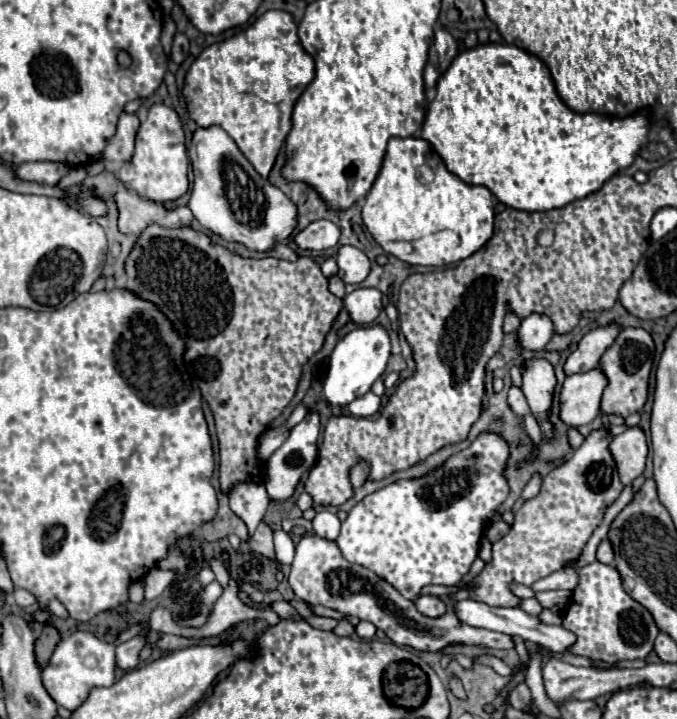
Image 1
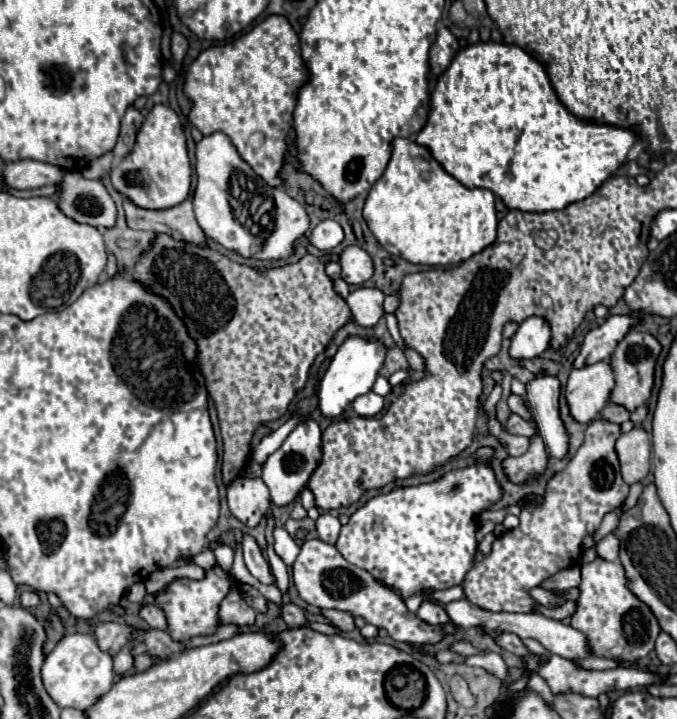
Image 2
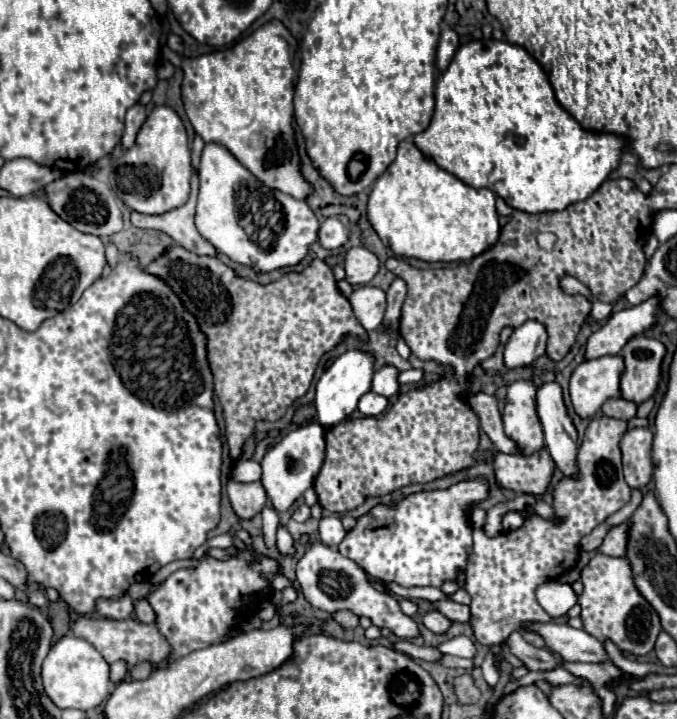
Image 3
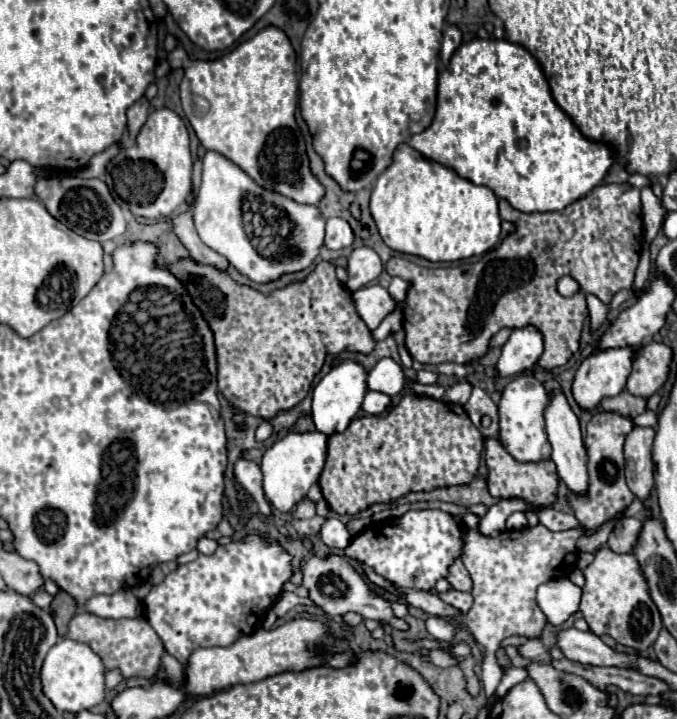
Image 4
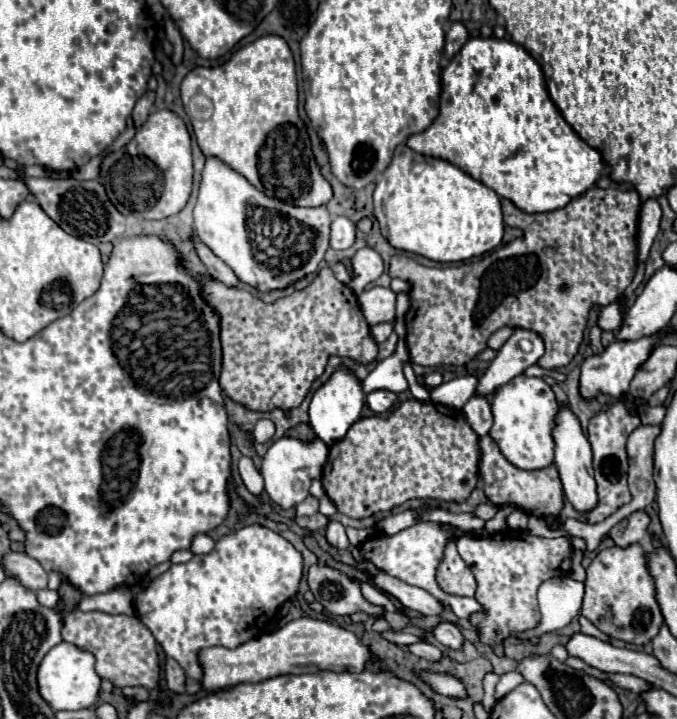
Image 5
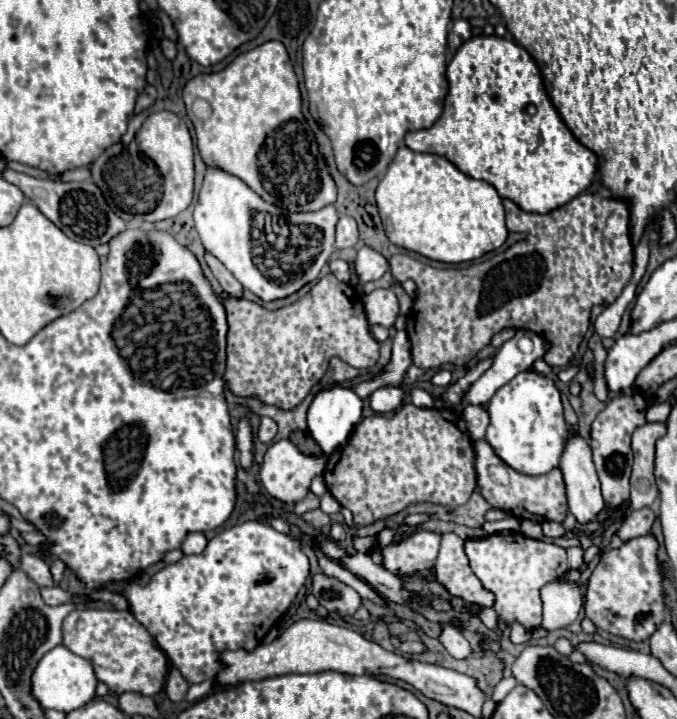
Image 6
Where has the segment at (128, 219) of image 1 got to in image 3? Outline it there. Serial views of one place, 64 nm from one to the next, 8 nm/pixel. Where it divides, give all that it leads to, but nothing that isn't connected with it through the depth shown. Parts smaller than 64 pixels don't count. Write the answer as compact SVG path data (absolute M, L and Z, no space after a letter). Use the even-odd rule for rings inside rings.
M196 134L191 148L192 166L195 167L191 178L191 193L184 206L174 208L174 210L164 212L164 214L154 214L154 216L140 214L140 212L132 210L130 216L132 216L132 224L136 228L160 230L160 232L168 234L176 244L184 246L186 250L192 250L192 252L204 254L204 256L208 256L208 254L216 256L214 246L200 236L195 224L195 210L200 184L198 167L204 144L201 137Z

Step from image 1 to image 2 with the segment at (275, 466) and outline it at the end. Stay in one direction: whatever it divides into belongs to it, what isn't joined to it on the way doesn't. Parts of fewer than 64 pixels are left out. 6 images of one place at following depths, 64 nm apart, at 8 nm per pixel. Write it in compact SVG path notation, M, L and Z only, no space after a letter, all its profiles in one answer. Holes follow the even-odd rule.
M308 418L304 422L300 422L290 436L284 440L284 444L268 456L266 464L262 466L262 480L270 490L270 498L274 504L278 506L286 506L290 504L298 492L306 486L312 470L316 470L318 462L320 462L320 454L322 454L322 440L320 440L320 426L316 420Z

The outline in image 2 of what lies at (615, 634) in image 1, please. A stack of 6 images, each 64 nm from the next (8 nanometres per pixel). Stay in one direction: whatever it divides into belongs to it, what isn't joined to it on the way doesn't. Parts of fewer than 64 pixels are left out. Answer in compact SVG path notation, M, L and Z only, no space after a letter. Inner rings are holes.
M596 558L594 562L584 564L580 572L580 596L576 600L576 612L572 614L570 626L586 636L590 654L626 662L644 658L654 648L660 626L652 610L648 610L648 606L628 590L620 562L604 562L602 558Z

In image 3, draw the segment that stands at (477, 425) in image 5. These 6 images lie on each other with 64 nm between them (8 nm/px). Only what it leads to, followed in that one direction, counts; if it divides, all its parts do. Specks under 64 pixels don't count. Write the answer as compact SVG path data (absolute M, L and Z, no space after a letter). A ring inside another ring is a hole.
M476 394L476 396L472 396L470 404L472 404L474 412L478 414L480 428L490 436L490 440L494 442L494 446L500 452L504 452L504 454L520 454L522 452L522 448L504 434L502 416L500 416L500 410L498 410L496 396Z

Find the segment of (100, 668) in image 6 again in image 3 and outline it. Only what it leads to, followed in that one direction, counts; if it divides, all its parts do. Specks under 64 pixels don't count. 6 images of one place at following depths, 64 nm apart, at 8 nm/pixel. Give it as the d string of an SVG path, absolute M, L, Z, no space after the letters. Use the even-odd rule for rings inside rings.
M80 616L74 622L72 632L76 636L88 640L92 646L96 646L96 650L100 650L100 654L110 664L116 662L116 660L126 660L130 668L134 664L142 662L142 660L148 660L152 664L160 664L160 662L164 662L172 654L172 646L158 632L158 628L154 624L136 622L132 618L126 618L126 620L108 620L108 618L88 618L88 616Z

